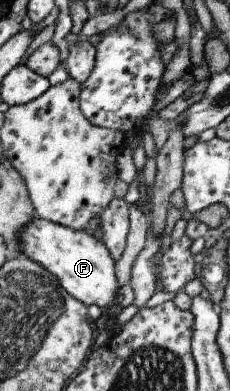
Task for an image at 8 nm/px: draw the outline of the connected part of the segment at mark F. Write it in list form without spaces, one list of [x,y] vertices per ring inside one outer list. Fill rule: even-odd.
[[[36,215],[21,228],[19,252],[33,262],[51,272],[69,296],[83,302],[87,307],[96,304],[99,308],[109,308],[117,295],[114,262],[107,248],[85,230],[75,230]]]

